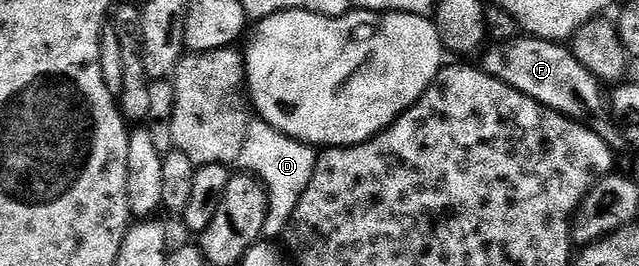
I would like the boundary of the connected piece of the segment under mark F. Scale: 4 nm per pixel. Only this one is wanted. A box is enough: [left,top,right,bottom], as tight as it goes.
[481,36,616,142]

